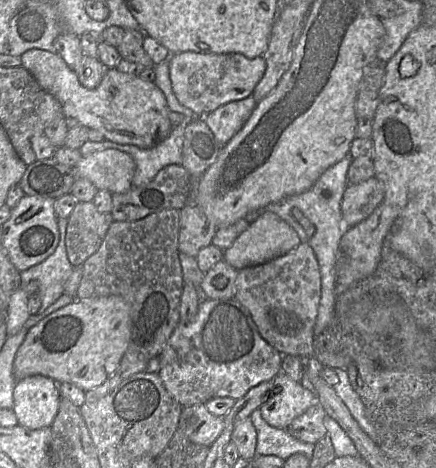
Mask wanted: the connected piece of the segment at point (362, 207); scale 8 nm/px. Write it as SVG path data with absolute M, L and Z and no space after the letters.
M376 176L361 183L349 184L342 200L342 214L347 228L367 219L384 197L384 186Z

